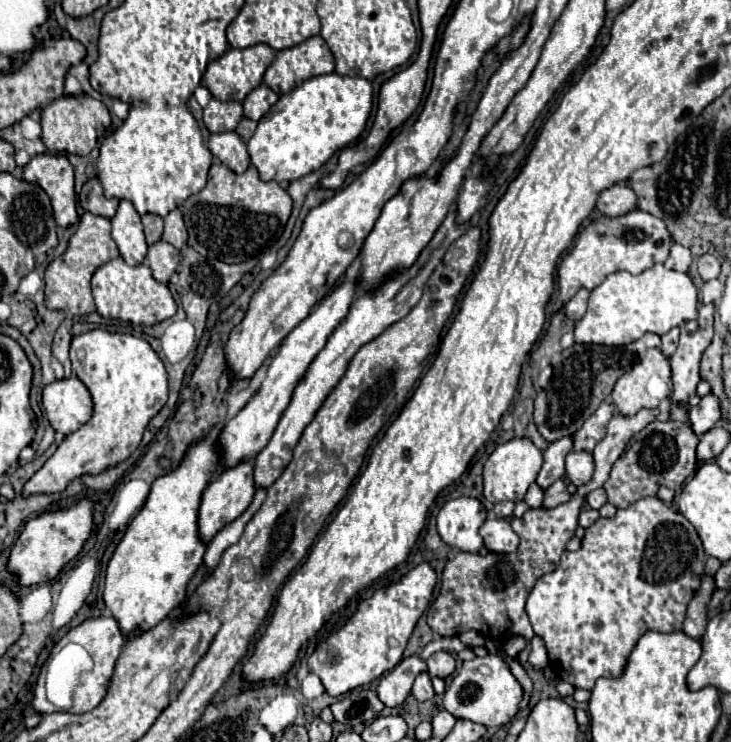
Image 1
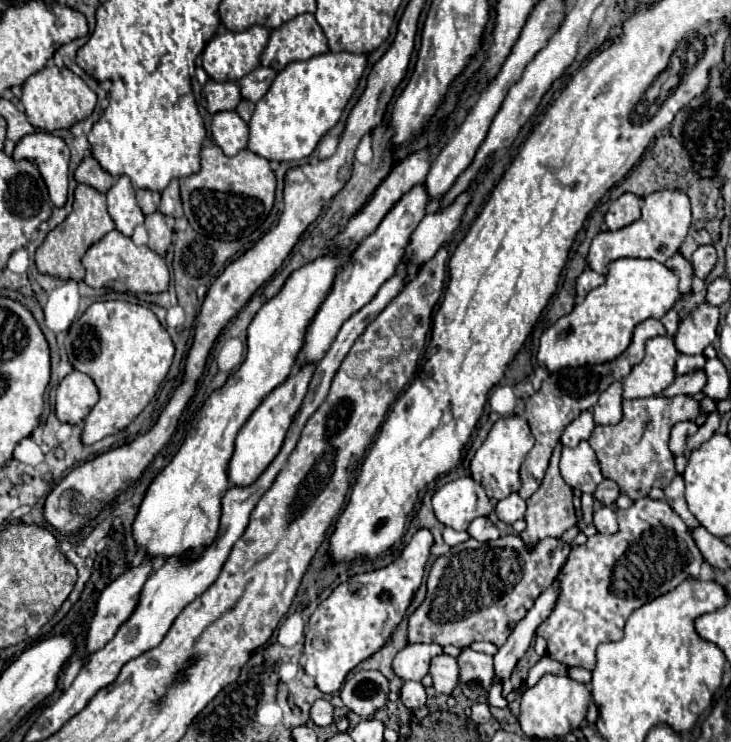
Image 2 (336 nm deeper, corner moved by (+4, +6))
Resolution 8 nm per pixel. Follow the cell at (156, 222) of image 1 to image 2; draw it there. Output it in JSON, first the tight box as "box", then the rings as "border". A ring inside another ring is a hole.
{"box":[136,190,160,214],"border":[[[136,190],[138,206],[142,208],[144,214],[152,214],[158,210],[160,204],[160,192],[150,192],[150,190]]]}

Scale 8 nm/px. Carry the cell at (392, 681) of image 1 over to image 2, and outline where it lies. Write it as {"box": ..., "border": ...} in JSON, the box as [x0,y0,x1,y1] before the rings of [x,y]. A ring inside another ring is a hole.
{"box":[394,644,442,680],"border":[[[408,644],[394,658],[394,672],[402,680],[422,680],[428,674],[430,660],[442,654],[438,644]]]}

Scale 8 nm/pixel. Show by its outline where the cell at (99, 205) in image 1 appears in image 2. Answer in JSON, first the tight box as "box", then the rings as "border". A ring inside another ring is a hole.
{"box":[74,156,114,192],"border":[[[92,156],[80,162],[80,166],[74,172],[74,178],[82,184],[96,188],[98,192],[108,192],[108,188],[114,184],[114,178],[106,170],[102,170],[102,166]]]}

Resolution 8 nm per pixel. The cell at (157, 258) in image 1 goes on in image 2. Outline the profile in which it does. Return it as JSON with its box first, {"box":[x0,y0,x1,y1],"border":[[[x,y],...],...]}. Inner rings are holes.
{"box":[144,212,174,256],"border":[[[152,212],[150,216],[146,216],[144,222],[146,230],[148,230],[148,248],[154,250],[156,254],[164,256],[170,242],[172,242],[172,234],[174,234],[174,218],[172,216],[162,216],[162,212]]]}

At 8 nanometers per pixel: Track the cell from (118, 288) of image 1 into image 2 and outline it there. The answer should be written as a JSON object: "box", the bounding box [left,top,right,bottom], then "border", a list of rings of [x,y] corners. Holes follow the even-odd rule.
{"box":[82,230,170,292],"border":[[[118,230],[108,232],[96,244],[92,244],[84,258],[82,266],[86,268],[84,282],[92,288],[112,288],[116,292],[164,292],[168,290],[170,272],[164,258],[152,252],[148,246],[136,246],[132,238],[120,234]]]}

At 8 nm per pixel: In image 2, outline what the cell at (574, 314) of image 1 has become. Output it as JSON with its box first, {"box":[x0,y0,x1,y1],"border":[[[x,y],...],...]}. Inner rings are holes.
{"box":[576,268,606,302],"border":[[[586,268],[586,270],[578,276],[578,280],[576,280],[576,302],[582,302],[584,296],[586,296],[590,290],[594,290],[596,286],[600,286],[604,280],[606,280],[606,278],[604,278],[602,274],[594,272],[592,268]]]}

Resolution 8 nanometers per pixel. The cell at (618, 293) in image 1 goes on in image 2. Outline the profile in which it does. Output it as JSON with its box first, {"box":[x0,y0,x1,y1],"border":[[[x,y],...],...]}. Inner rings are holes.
{"box":[536,258,678,372],"border":[[[640,258],[614,260],[608,264],[606,282],[594,288],[570,314],[544,330],[536,358],[548,372],[610,362],[628,348],[632,332],[642,320],[662,318],[678,298],[678,278],[662,262]]]}

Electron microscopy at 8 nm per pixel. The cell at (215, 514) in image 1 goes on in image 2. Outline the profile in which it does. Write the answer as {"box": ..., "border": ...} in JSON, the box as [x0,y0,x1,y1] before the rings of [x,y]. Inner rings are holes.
{"box":[228,362,316,486],"border":[[[304,362],[298,370],[294,370],[294,374],[290,374],[280,386],[276,386],[262,400],[262,404],[254,410],[254,414],[248,418],[248,422],[240,428],[240,432],[236,436],[236,450],[234,450],[234,456],[228,466],[228,478],[232,484],[236,484],[236,486],[252,484],[266,470],[266,466],[276,458],[276,454],[284,442],[284,436],[292,424],[292,418],[298,412],[298,408],[308,392],[308,384],[312,380],[314,370],[316,370],[316,364]]]}

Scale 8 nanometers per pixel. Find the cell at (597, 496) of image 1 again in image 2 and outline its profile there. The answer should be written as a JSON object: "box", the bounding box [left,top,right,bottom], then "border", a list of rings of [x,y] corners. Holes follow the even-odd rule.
{"box":[594,480,620,506],"border":[[[602,480],[602,482],[598,484],[596,492],[594,492],[594,498],[596,498],[598,502],[602,502],[604,506],[614,506],[618,494],[620,494],[618,484],[614,484],[612,480]]]}

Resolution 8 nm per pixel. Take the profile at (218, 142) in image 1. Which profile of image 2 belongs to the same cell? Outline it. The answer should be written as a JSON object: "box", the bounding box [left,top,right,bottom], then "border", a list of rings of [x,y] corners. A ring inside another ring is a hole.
{"box":[212,110,248,156],"border":[[[234,110],[218,112],[212,120],[212,138],[226,156],[234,156],[248,144],[248,124]]]}

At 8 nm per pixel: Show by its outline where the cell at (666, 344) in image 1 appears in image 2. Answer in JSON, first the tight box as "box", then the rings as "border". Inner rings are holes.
{"box":[662,308,680,336],"border":[[[674,308],[668,310],[668,312],[662,316],[662,324],[664,324],[668,336],[674,336],[674,334],[678,332],[678,322],[680,322],[680,320],[678,320],[678,314],[676,314]]]}

